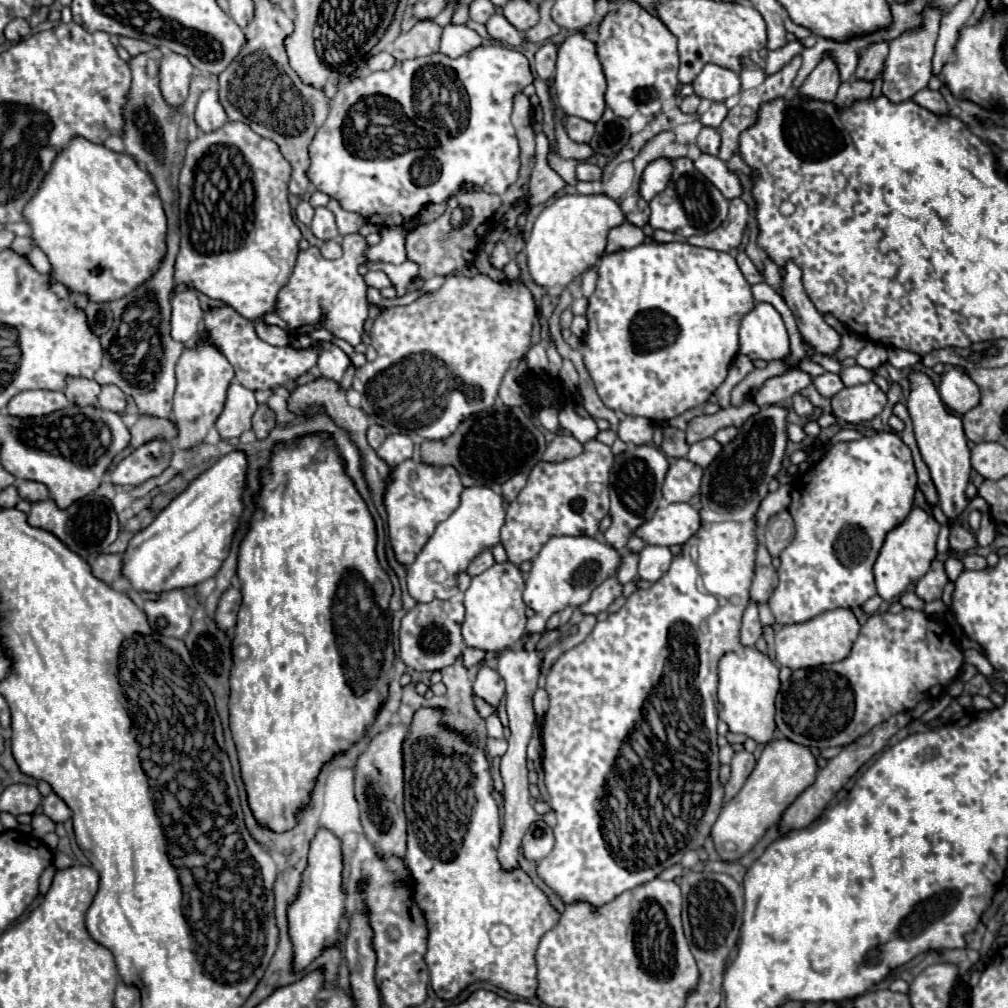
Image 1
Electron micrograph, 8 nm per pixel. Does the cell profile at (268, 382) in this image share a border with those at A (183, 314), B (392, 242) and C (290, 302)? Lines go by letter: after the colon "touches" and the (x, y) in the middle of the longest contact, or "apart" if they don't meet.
A: touches (202, 320)
B: apart
C: apart

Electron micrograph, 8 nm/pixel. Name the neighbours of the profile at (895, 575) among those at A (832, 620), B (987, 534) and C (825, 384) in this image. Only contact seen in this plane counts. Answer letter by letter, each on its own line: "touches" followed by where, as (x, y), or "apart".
A: apart
B: apart
C: apart

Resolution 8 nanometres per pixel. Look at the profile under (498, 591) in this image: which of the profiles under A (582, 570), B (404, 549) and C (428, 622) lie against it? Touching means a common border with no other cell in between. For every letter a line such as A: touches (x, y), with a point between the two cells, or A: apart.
A: touches (523, 592)
B: apart
C: touches (462, 622)

